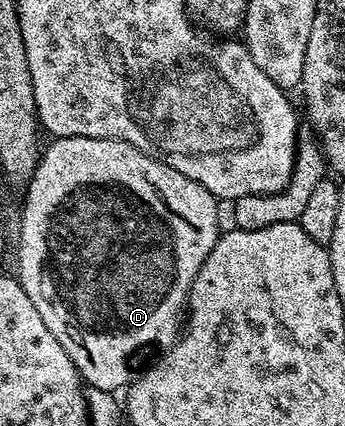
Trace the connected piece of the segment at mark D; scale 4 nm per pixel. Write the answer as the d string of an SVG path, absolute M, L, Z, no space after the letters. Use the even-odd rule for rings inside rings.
M66 137L66 138L65 138L65 139L57 139L57 138L53 138L53 139L52 139L52 140L51 140L51 142L52 142L52 144L50 144L50 145L49 145L49 147L48 147L48 144L47 144L47 146L45 146L45 147L44 147L44 148L43 148L43 151L42 151L42 154L41 154L41 156L40 156L40 159L39 159L39 160L38 160L38 161L37 161L37 162L36 162L36 168L35 168L35 169L34 169L34 173L33 173L33 174L32 174L32 179L31 179L31 180L30 180L30 182L29 182L29 183L28 183L28 184L27 184L27 185L26 185L26 190L25 190L25 191L28 191L28 192L26 192L26 193L25 193L25 195L24 195L24 212L22 212L22 213L21 213L21 215L20 215L20 248L18 248L18 249L17 249L17 251L16 251L16 255L17 255L17 257L18 257L18 258L20 258L20 272L18 272L18 278L19 278L19 281L20 281L20 284L21 284L21 285L22 285L22 289L26 289L26 297L30 297L30 301L34 301L34 309L38 309L38 314L39 314L39 315L40 315L40 316L42 316L42 321L46 321L46 329L50 329L50 333L54 333L54 337L58 337L58 342L59 342L59 343L61 343L61 345L62 345L62 349L66 349L66 353L67 353L67 354L68 354L68 356L69 356L69 357L70 357L70 361L74 361L74 365L75 365L75 366L76 366L76 368L77 368L77 369L78 369L78 373L79 373L79 374L80 374L80 377L81 377L81 379L83 379L83 380L84 380L84 382L85 382L85 384L87 384L87 386L88 386L88 387L89 387L89 388L92 388L92 387L97 387L97 389L98 389L98 390L100 390L100 391L97 391L97 392L100 392L100 393L116 393L116 392L114 392L114 391L116 391L116 390L118 390L118 389L119 389L119 387L121 387L121 389L124 389L124 388L127 388L127 387L128 387L128 386L129 386L129 384L131 384L131 382L132 382L132 380L133 380L133 378L134 378L134 370L133 370L133 371L132 371L132 366L134 366L134 365L135 365L135 363L136 363L136 362L138 362L138 361L139 361L139 359L144 359L144 358L146 358L146 357L147 357L147 355L148 355L148 354L150 354L150 353L151 353L151 351L152 351L152 347L160 347L160 348L159 348L159 349L167 349L167 348L170 348L170 347L172 347L172 346L174 346L174 345L175 345L175 344L176 344L176 340L177 340L177 338L178 338L178 334L179 334L179 333L180 333L180 332L181 332L181 329L182 329L182 312L183 312L183 311L184 311L184 310L185 310L185 307L186 307L186 304L187 304L187 302L188 302L188 291L189 291L189 290L190 290L190 288L192 288L192 282L193 282L193 281L194 281L194 277L198 277L198 269L202 269L202 265L203 265L203 264L204 264L204 262L205 262L205 261L206 261L206 257L210 257L210 249L214 249L214 245L215 245L215 244L216 244L216 241L217 241L217 239L219 239L219 238L220 238L220 236L221 236L221 234L222 234L222 226L221 226L221 227L220 227L220 215L219 215L219 213L218 213L218 212L216 212L216 206L218 206L218 200L217 200L217 198L216 198L216 196L214 196L214 195L211 195L211 193L209 193L209 192L208 192L208 191L207 191L207 189L205 189L205 187L203 187L203 186L202 186L202 185L198 185L198 181L190 181L190 177L186 177L186 173L178 173L178 169L174 169L174 168L173 168L173 167L171 167L171 166L170 166L170 165L166 165L166 164L165 164L165 163L163 163L163 162L162 162L162 161L158 161L158 160L157 160L157 159L155 159L155 158L154 158L154 157L150 157L150 156L149 156L149 155L147 155L147 154L146 154L146 153L142 153L142 152L141 152L141 151L139 151L139 150L138 150L138 149L134 149L134 145L130 145L130 144L129 144L129 143L127 143L127 142L126 142L126 141L118 141L118 140L117 140L117 139L91 139L91 138L90 138L90 137Z

